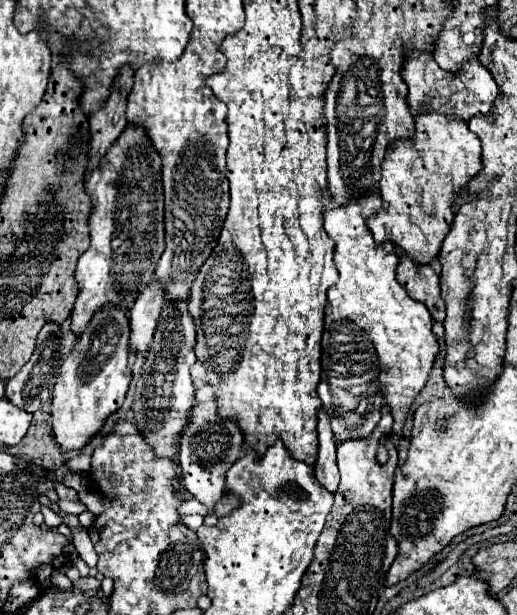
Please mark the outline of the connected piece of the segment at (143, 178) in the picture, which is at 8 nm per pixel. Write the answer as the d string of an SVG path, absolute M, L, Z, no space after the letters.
M129 124L101 158L85 182L93 210L89 216L91 246L77 262L79 294L71 312L71 330L81 334L91 316L105 304L131 308L137 294L153 280L157 262L165 250L161 154L153 150L143 126Z

